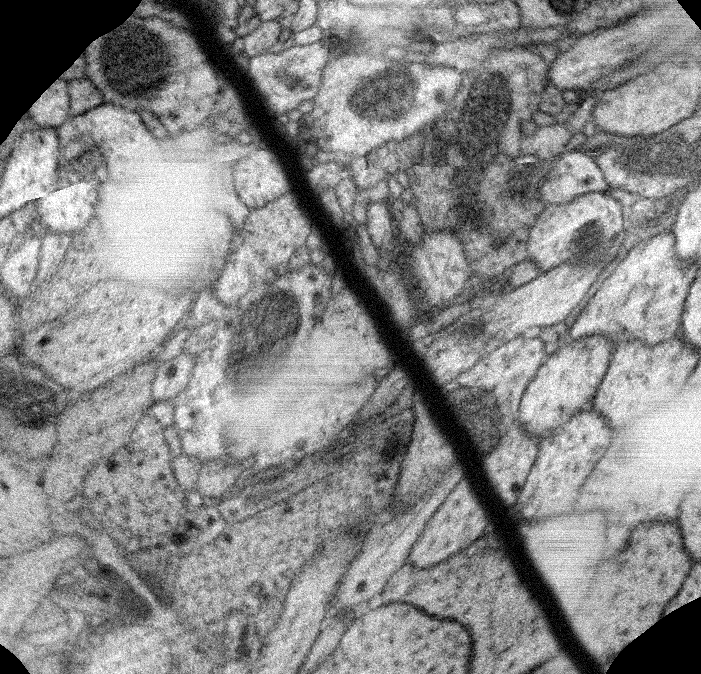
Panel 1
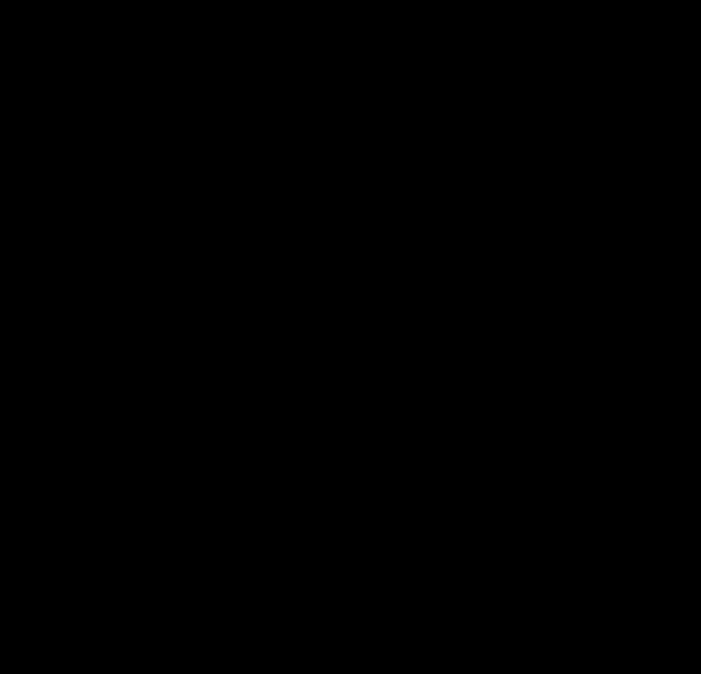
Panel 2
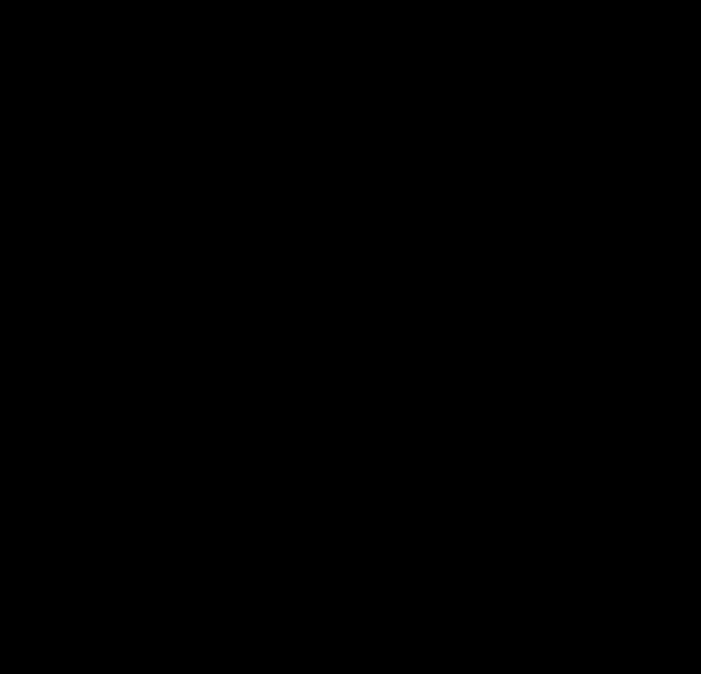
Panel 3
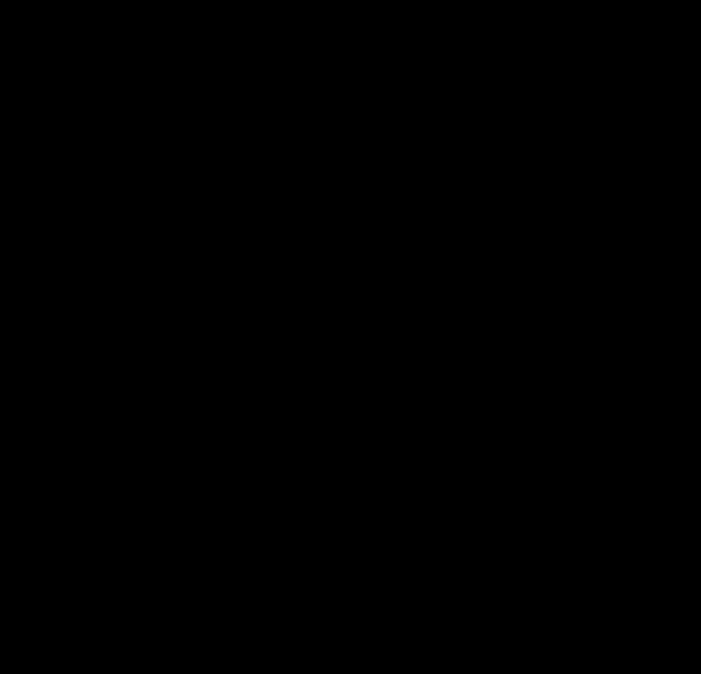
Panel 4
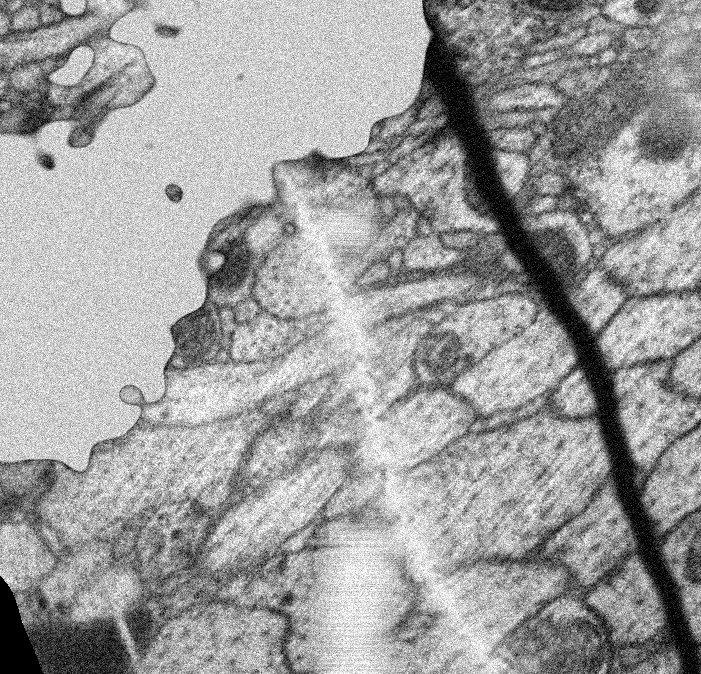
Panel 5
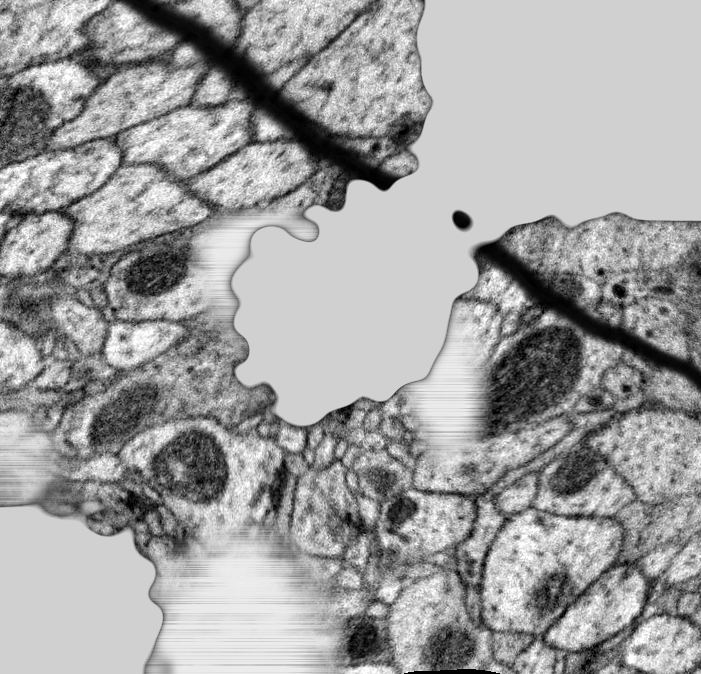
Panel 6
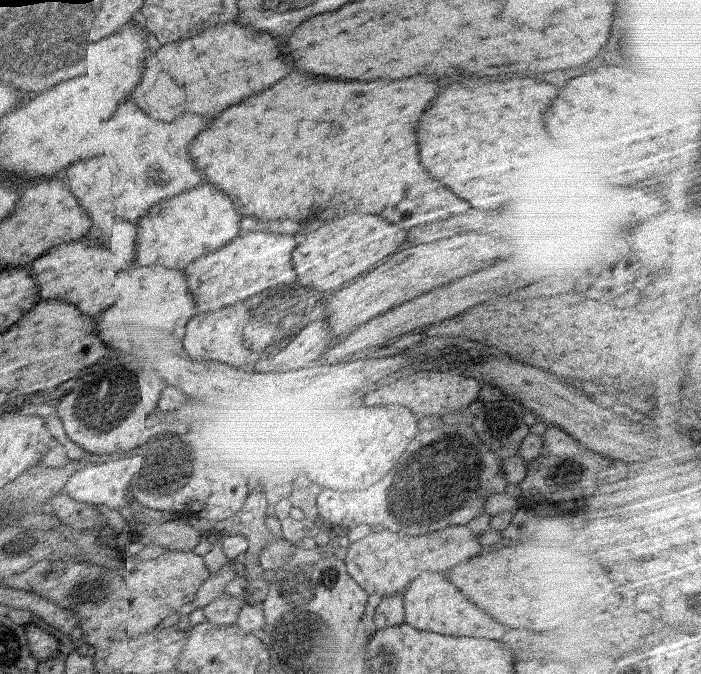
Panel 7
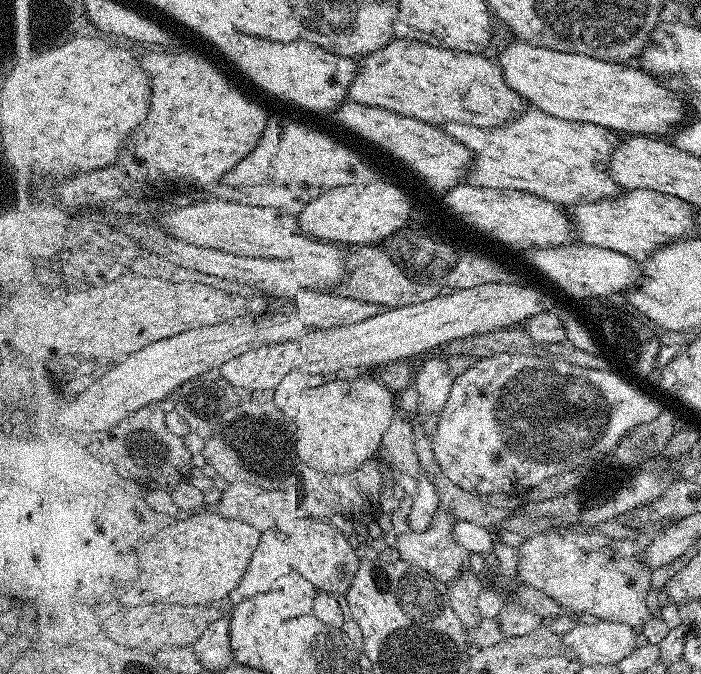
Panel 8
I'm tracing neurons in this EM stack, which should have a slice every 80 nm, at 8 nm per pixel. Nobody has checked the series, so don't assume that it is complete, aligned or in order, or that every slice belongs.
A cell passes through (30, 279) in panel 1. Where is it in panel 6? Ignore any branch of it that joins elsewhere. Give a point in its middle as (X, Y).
(695, 556)

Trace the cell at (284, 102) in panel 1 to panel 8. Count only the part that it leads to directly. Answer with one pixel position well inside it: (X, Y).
(604, 643)

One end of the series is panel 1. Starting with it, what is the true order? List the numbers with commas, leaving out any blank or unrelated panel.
1, 6, 7, 8, 5

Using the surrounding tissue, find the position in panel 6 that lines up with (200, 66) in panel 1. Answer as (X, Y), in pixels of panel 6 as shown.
(392, 626)

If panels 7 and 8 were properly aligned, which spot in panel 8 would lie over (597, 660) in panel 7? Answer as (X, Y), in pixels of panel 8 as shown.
(167, 651)

